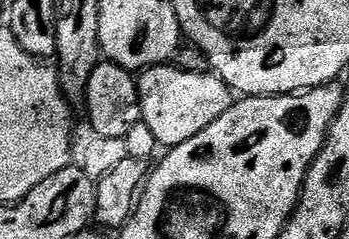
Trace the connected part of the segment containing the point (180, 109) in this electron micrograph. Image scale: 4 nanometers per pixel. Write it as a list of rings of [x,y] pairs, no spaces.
[[[177,64],[151,66],[137,75],[142,121],[152,128],[159,147],[169,148],[192,140],[196,132],[204,132],[212,120],[220,120],[232,105],[232,91],[223,78],[213,72],[184,70]]]

